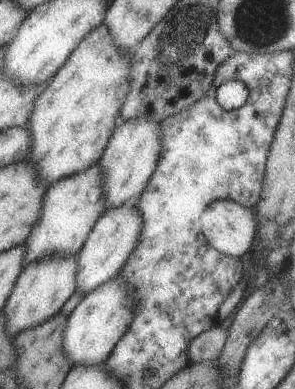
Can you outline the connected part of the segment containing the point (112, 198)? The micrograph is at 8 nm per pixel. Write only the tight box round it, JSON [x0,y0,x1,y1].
[99,114,162,210]

